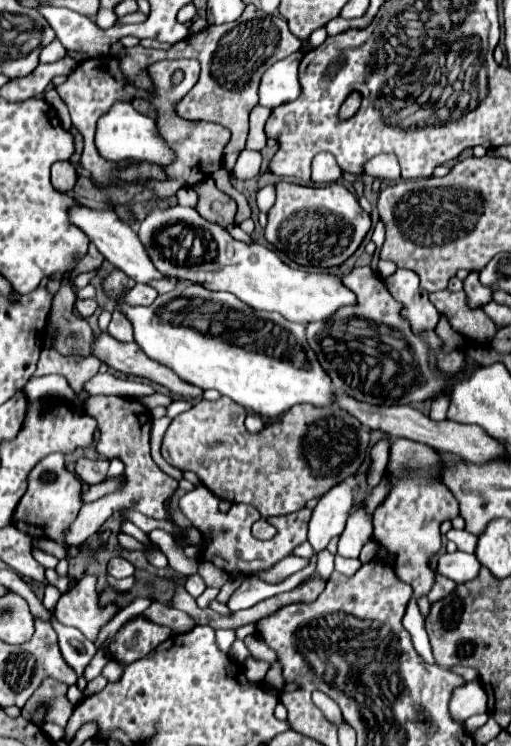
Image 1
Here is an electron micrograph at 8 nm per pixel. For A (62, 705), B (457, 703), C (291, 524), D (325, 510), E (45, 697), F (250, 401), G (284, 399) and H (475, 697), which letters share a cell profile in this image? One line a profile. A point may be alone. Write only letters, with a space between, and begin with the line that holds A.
A E
B H
C
D
F G

